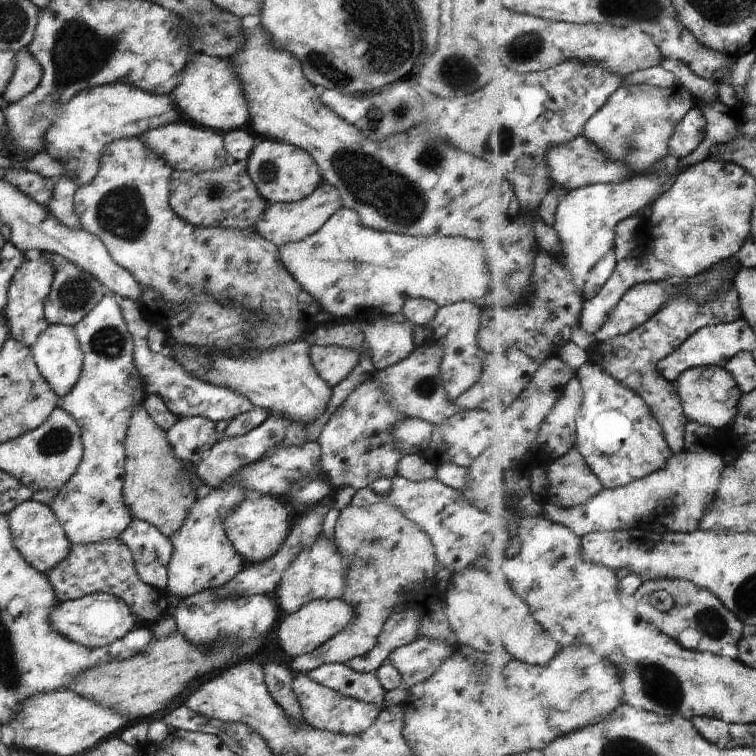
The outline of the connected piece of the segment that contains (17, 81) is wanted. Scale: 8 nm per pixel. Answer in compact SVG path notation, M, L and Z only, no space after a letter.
M27 48L16 53L14 58L14 76L10 79L3 98L8 103L18 102L24 96L34 92L40 84L42 70Z

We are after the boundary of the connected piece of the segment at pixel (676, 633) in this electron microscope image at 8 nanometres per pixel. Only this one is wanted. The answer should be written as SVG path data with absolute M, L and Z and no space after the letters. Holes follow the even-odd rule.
M661 578L645 582L634 598L637 600L637 610L648 622L661 628L672 638L679 640L686 628L696 628L702 632L702 644L698 646L702 652L712 652L717 655L738 659L741 653L741 640L744 638L744 625L734 611L718 598L714 591L702 588L692 581L684 579ZM664 592L664 596L660 594ZM664 598L672 598L674 605L671 610L664 610Z

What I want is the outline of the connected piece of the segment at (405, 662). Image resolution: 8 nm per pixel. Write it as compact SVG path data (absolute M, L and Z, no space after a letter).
M420 638L393 650L387 662L401 674L404 686L410 688L438 672L454 652L456 649L438 638Z

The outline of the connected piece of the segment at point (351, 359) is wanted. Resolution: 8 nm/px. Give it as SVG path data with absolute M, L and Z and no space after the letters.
M365 341L362 342L360 350L348 350L348 348L340 348L340 346L310 345L308 356L316 369L316 374L330 388L334 388L356 368L360 354L364 354L364 352L369 354Z

